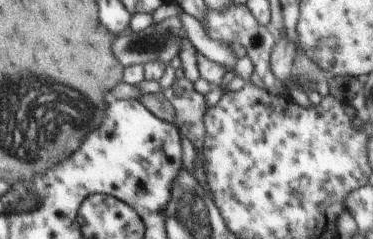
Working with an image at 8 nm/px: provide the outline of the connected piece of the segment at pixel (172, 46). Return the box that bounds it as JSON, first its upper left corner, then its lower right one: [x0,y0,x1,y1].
[113,17,187,67]

